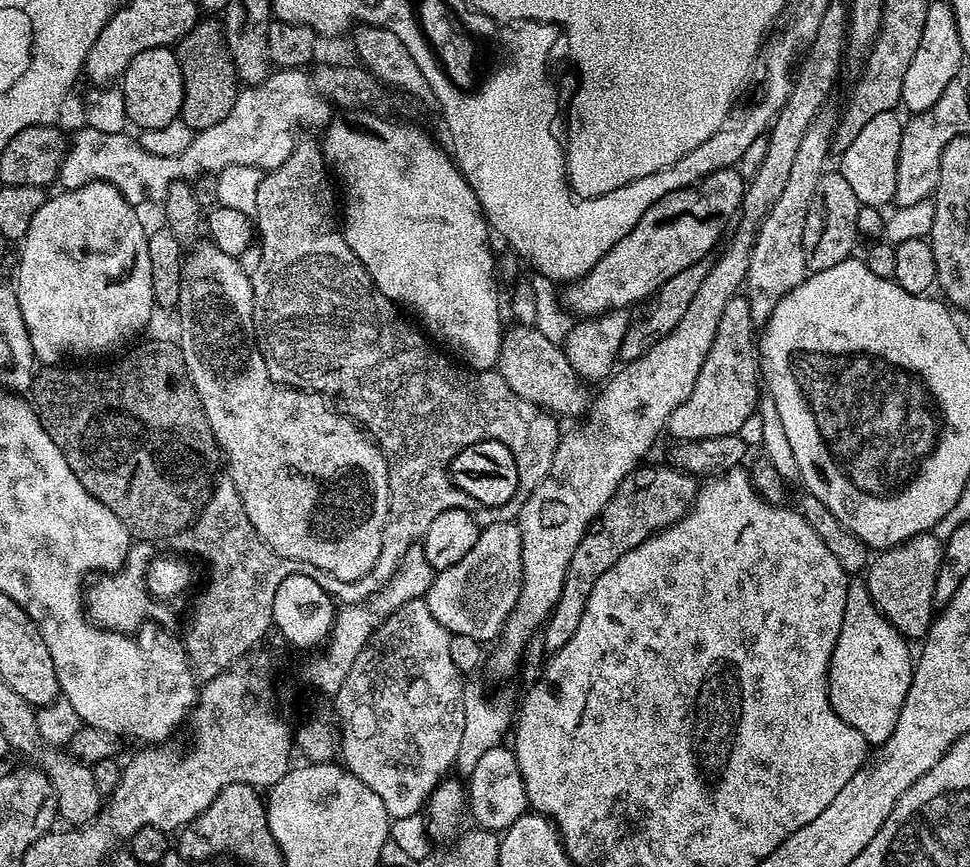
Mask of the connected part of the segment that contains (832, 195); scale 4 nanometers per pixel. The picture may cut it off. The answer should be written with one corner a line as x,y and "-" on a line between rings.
839,170
825,171
814,191
809,213
806,214
804,248
805,266
809,273
830,270
830,266
838,266
838,262
853,255
852,247
856,244
856,223
860,220
860,212
862,205
850,190
850,182
842,178

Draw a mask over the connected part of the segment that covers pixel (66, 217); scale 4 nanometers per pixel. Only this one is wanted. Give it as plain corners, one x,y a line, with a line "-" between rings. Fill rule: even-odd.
95,180
81,188
60,190
56,197
45,199
44,205
34,214
30,222
30,230
25,234
20,248
20,269
16,272
14,287
18,294
18,304
22,306
22,316
26,318
26,328
30,330
30,346
34,346
37,361
44,366
56,366
61,363
63,356
92,356
95,352
104,352
115,344
131,338
135,332
140,332
152,320
152,308
157,307
154,298
154,286
150,274
150,250
148,249
149,233
144,232
144,224
135,207
112,184
105,180

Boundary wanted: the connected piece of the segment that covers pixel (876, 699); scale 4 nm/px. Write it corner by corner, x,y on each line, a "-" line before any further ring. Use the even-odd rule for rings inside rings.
849,583
844,615
828,671
828,697
842,722
854,726
869,746
882,746
894,734
900,707
912,685
914,652
874,606
867,583

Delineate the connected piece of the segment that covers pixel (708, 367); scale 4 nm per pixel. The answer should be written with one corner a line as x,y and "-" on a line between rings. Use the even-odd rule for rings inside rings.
737,294
730,302
726,302
726,310
722,310
722,318
718,318
714,346
710,346
710,354
706,362
702,362
702,370
698,370
698,382
694,382
694,390
690,390
690,398
686,398
686,402
682,402
682,406
678,406
670,414
666,425
667,435
672,435
673,441
681,442
737,434
742,422
757,411
756,380
758,384
758,352
754,347
754,325
748,309
748,297
744,294

